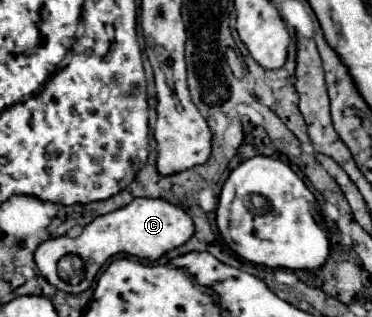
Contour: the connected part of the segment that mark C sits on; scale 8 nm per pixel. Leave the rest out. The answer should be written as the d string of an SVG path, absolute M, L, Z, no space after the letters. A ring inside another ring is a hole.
M136 197L132 203L128 203L128 205L124 205L122 209L116 209L116 211L112 211L112 213L106 213L106 215L100 215L100 217L96 217L92 223L88 223L86 227L84 227L84 231L76 237L76 239L72 239L72 237L66 237L66 235L62 235L62 237L56 237L56 239L48 239L48 241L44 241L44 243L40 243L38 245L38 249L36 249L36 253L34 253L34 261L36 261L36 267L38 267L38 271L40 271L40 275L50 283L50 285L54 285L56 289L60 289L60 291L64 291L64 293L82 293L82 291L86 291L90 285L92 285L92 281L94 281L94 277L98 275L98 271L100 271L100 267L112 257L112 255L116 255L116 253L128 253L128 255L136 255L136 257L140 257L140 259L150 259L150 261L156 261L162 253L166 253L166 251L170 251L170 249L174 249L174 247L180 247L180 245L184 245L190 237L192 237L192 233L194 233L194 225L192 225L192 219L188 217L188 213L184 211L184 209L180 209L180 207L176 207L176 205L172 205L172 203L168 203L168 201L164 201L164 199L150 199L150 197ZM68 257L68 265L64 265L64 267L58 267L58 261L60 259L66 259Z

